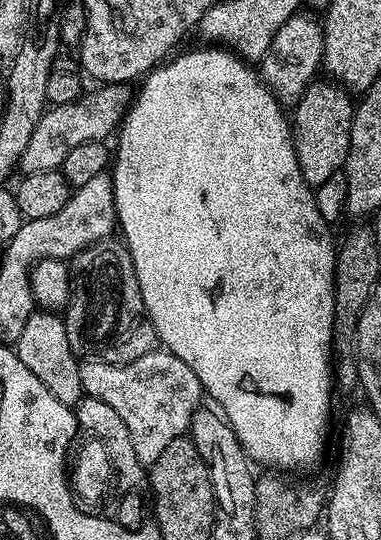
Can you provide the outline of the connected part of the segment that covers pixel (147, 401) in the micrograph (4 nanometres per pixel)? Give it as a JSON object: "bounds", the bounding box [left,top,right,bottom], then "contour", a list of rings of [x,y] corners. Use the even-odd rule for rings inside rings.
{"bounds":[79,349,205,465],"contour":[[[166,349],[150,351],[128,363],[109,363],[98,357],[87,357],[80,362],[79,372],[84,392],[97,397],[97,401],[105,401],[105,405],[110,405],[121,416],[121,421],[125,421],[125,429],[129,429],[129,437],[133,437],[133,449],[137,449],[137,457],[143,465],[155,463],[169,441],[182,439],[188,434],[191,419],[200,410],[202,403],[199,402],[205,399],[197,373],[193,373],[193,369],[189,369],[181,357]]]}

